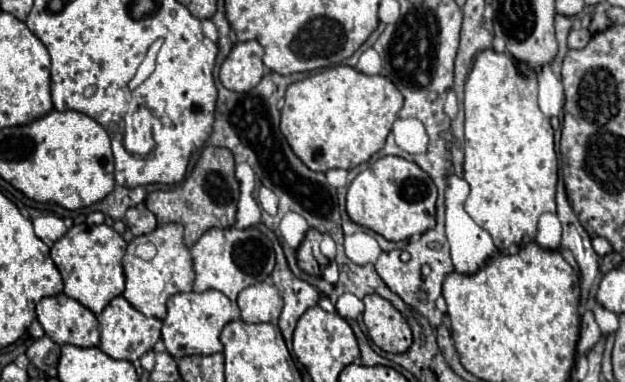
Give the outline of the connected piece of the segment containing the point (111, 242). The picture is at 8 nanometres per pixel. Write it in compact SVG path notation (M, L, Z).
M78 224L72 226L58 242L52 246L52 260L62 274L64 294L78 300L82 306L100 314L106 304L124 292L124 268L122 256L126 252L124 238L110 226L90 226Z

